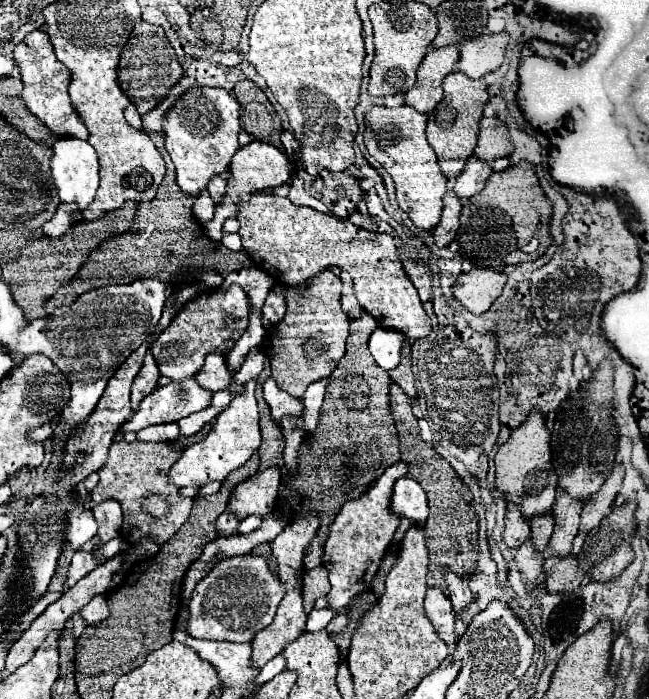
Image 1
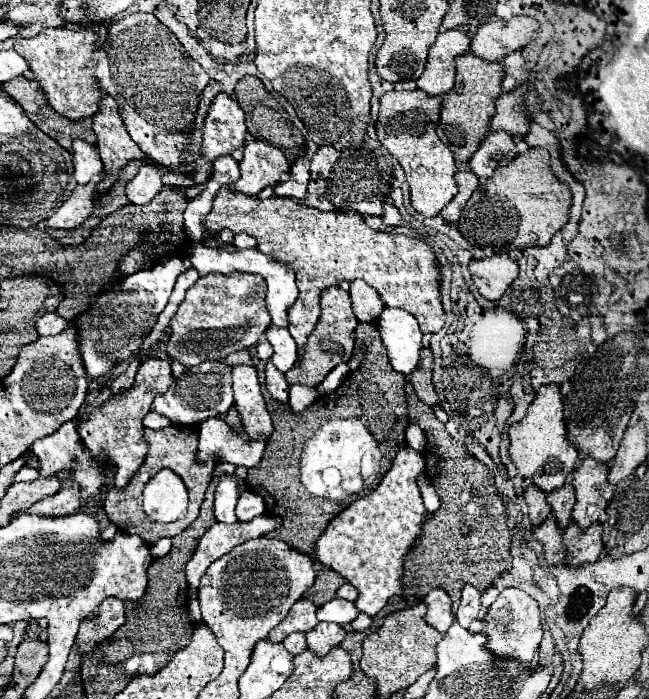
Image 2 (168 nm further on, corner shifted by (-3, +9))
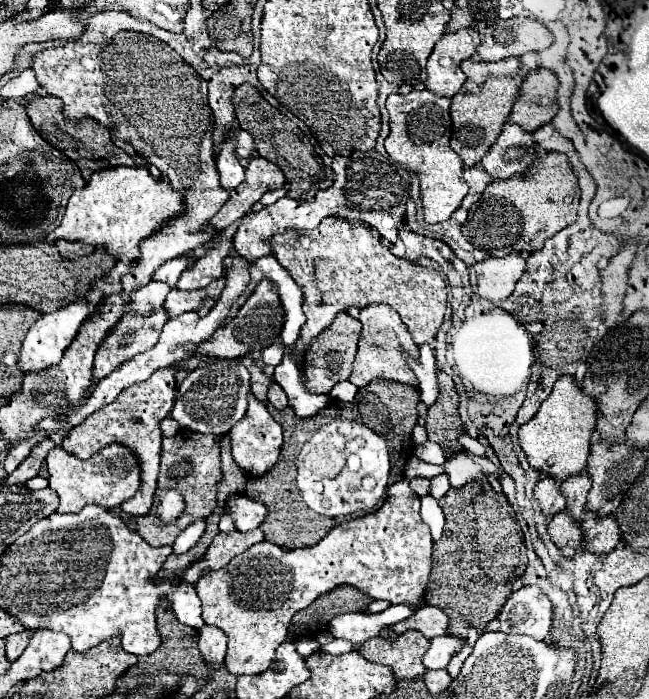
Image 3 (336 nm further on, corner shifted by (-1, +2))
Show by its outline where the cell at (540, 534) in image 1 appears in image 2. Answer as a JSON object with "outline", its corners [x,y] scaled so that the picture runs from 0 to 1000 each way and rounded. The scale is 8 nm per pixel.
{"outline":[[[872,690],[863,701],[844,707],[844,721],[851,724],[851,738],[857,741],[863,755],[872,755],[878,750],[878,732],[884,727],[884,698],[878,690]]]}

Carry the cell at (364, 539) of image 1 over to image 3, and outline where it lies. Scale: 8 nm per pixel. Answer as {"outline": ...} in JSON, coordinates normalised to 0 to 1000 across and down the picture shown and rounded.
{"outline":[[[619,685],[595,700],[595,717],[579,734],[515,754],[490,780],[444,788],[422,777],[404,774],[385,783],[379,791],[361,797],[348,811],[311,820],[311,825],[299,834],[299,843],[311,860],[314,891],[333,894],[351,908],[351,934],[345,946],[351,960],[361,966],[398,966],[416,954],[425,926],[441,917],[450,883],[515,840],[545,837],[573,857],[592,857],[604,866],[644,866],[663,828],[666,777],[663,757],[647,740],[647,711],[632,700],[629,685]]]}

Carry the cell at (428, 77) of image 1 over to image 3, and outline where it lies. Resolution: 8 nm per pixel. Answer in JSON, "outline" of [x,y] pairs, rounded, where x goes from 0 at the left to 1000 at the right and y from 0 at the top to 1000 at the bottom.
{"outline":[[[730,41],[684,47],[659,82],[656,124],[672,136],[703,136],[718,116],[709,90],[727,82],[737,64],[740,50]]]}

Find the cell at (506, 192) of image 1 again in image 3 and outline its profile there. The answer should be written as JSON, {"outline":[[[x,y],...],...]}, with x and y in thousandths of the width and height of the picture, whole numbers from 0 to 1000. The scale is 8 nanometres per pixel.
{"outline":[[[841,219],[807,247],[780,259],[758,259],[724,296],[712,333],[733,356],[761,368],[780,368],[792,359],[823,362],[838,353],[841,342],[888,316],[891,288],[894,268],[875,225],[869,219]]]}

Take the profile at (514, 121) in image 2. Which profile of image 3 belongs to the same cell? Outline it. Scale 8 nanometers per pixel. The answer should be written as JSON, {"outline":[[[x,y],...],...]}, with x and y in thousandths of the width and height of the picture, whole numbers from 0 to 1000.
{"outline":[[[838,96],[820,102],[804,119],[801,139],[792,147],[783,173],[798,176],[810,187],[826,187],[829,182],[847,176],[860,162],[857,127],[860,110],[854,102]]]}

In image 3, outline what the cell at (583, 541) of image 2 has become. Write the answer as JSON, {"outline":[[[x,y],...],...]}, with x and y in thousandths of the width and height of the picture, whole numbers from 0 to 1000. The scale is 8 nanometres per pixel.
{"outline":[[[903,731],[897,740],[897,757],[900,757],[897,783],[912,791],[940,791],[940,785],[946,785],[958,771],[958,760],[946,737],[924,740],[915,731]]]}

